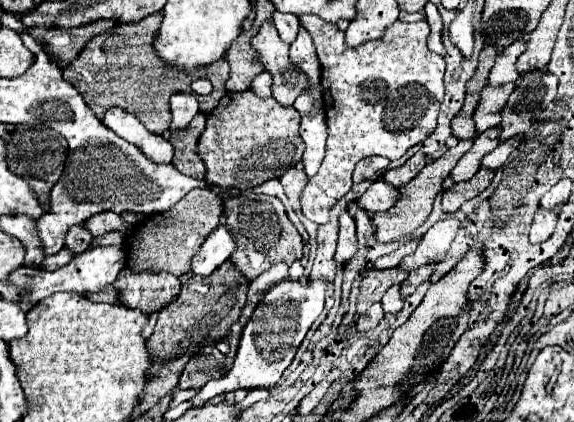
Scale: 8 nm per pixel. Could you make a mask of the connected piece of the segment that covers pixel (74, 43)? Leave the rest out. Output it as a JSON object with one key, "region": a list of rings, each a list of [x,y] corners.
{"region":[[[96,20],[90,24],[82,24],[78,28],[32,28],[32,36],[34,38],[42,38],[46,42],[46,46],[52,50],[52,56],[60,58],[60,68],[66,68],[78,54],[80,50],[100,32],[110,30],[116,22],[114,20]]]}

